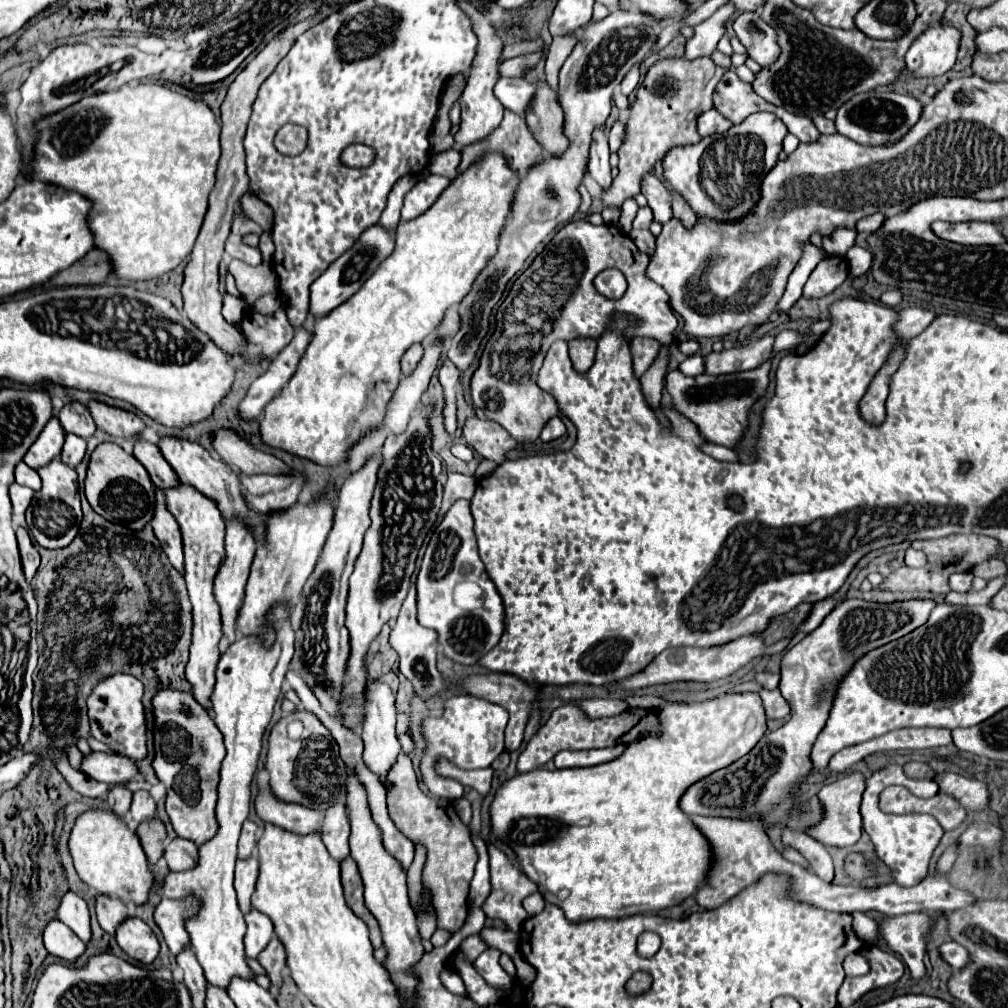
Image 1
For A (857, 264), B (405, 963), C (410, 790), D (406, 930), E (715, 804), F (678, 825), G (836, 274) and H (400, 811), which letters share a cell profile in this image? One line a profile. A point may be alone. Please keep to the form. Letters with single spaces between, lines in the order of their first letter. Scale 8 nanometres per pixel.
A
B D
C H
E
F
G

